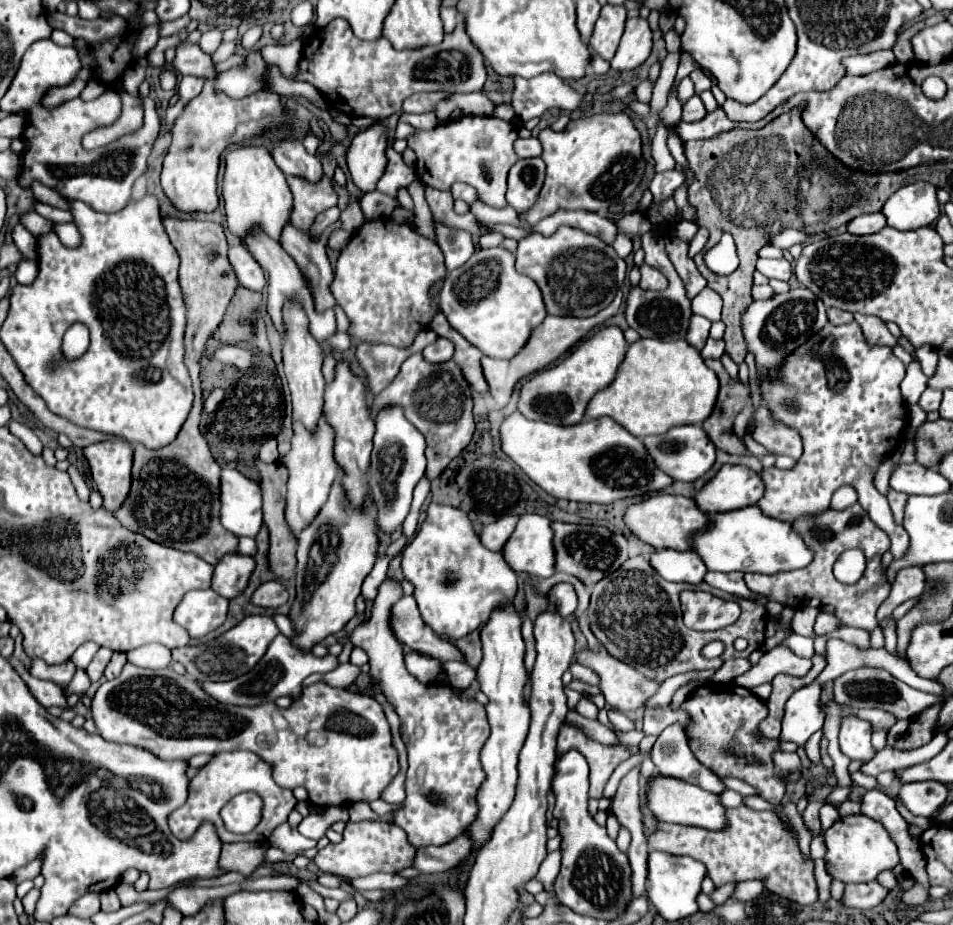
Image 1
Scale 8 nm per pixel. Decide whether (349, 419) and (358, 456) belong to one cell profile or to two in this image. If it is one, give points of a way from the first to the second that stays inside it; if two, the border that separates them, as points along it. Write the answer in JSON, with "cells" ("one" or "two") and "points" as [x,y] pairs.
{"cells":"one","points":[[357,448]]}

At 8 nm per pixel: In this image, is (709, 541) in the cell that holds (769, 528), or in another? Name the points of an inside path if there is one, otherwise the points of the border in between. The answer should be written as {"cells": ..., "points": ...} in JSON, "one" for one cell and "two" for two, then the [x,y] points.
{"cells":"one","points":[[731,530]]}

